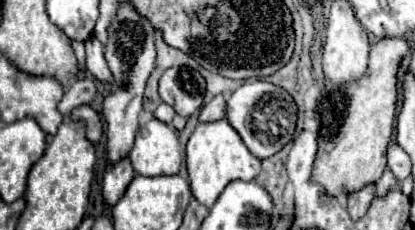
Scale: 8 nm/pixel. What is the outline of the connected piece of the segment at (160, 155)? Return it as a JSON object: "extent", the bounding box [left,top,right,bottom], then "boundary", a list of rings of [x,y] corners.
{"extent":[128,118,182,176],"boundary":[[[152,118],[138,130],[134,148],[128,156],[132,160],[132,168],[140,176],[178,174],[182,164],[178,134],[172,126]]]}

